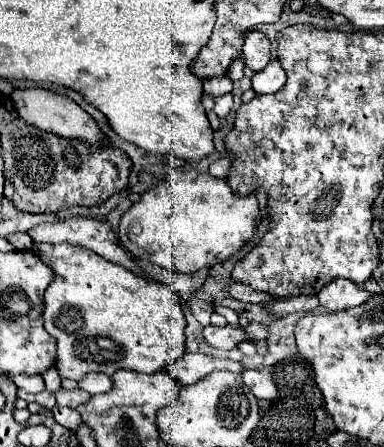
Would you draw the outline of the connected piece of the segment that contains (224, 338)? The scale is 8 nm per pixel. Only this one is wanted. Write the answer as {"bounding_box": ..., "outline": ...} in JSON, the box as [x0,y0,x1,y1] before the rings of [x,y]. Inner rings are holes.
{"bounding_box":[203,326,245,350],"outline":[[[207,326],[207,328],[203,328],[203,340],[213,348],[231,350],[241,340],[245,340],[245,330],[241,326],[237,326],[237,328],[233,328],[233,326],[225,326],[225,328]]]}

